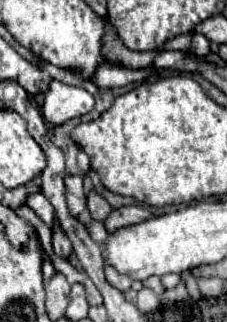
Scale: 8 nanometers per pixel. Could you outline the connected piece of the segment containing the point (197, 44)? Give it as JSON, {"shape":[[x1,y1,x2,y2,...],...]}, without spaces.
{"shape":[[194,34,192,36,192,48,190,48,196,56,208,56,210,54,210,42,206,36,200,36,200,34]]}

